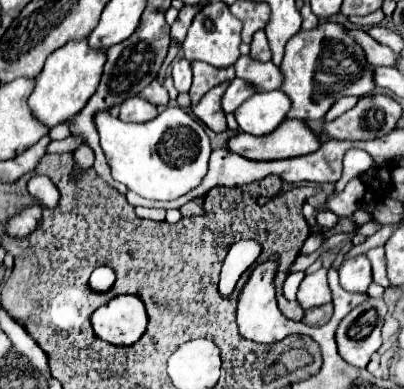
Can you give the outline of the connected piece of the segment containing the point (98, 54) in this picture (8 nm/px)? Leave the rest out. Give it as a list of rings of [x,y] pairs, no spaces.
[[[86,38],[72,40],[66,46],[62,46],[60,50],[56,50],[46,60],[44,70],[36,78],[36,88],[28,100],[34,116],[40,118],[40,122],[46,124],[48,128],[54,128],[56,124],[78,114],[84,108],[84,104],[88,102],[88,98],[96,92],[104,62],[106,62],[106,52],[90,48]]]

